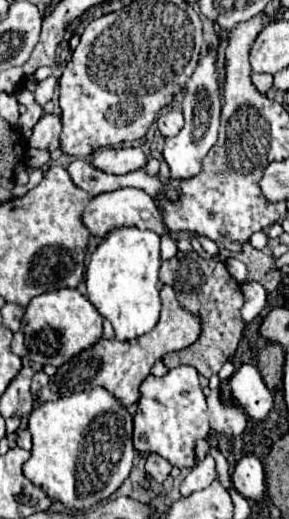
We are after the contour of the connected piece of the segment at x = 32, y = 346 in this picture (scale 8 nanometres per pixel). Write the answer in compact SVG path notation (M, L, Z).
M63 287L31 299L23 317L23 333L25 333L25 347L29 351L31 361L39 365L61 367L79 351L91 347L101 339L103 317L95 309L95 305L77 289Z

